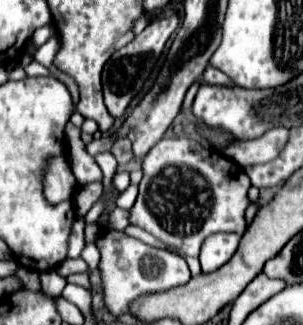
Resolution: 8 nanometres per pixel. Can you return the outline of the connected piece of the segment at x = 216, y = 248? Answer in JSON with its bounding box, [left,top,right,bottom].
[199,234,241,274]

